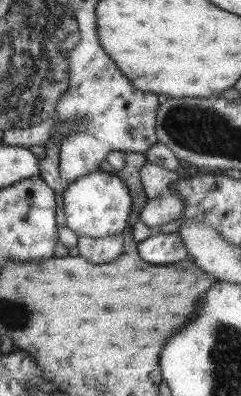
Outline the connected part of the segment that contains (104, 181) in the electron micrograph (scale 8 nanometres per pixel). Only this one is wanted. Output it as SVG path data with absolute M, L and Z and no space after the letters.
M99 170L80 176L78 180L66 185L66 190L61 197L64 205L63 226L72 230L78 237L98 238L118 235L126 228L128 214L130 214L130 195L114 172L106 173Z

